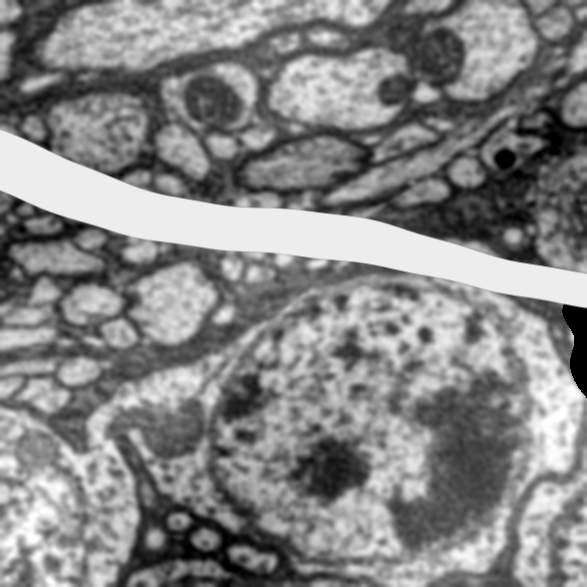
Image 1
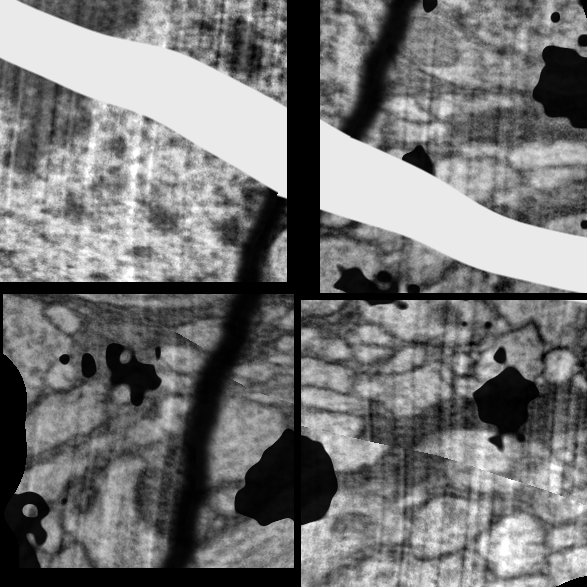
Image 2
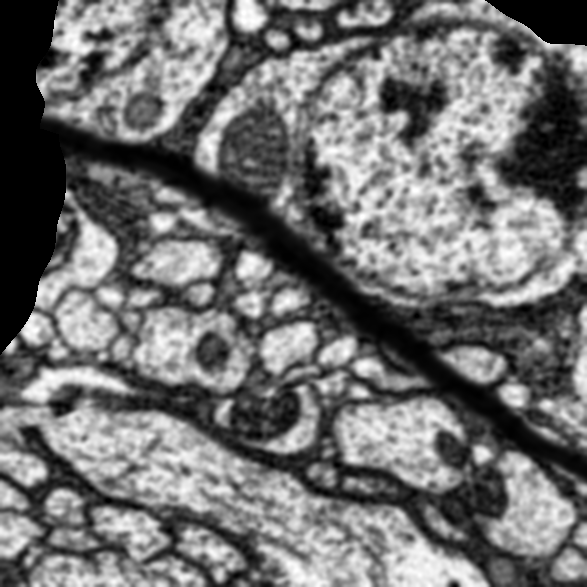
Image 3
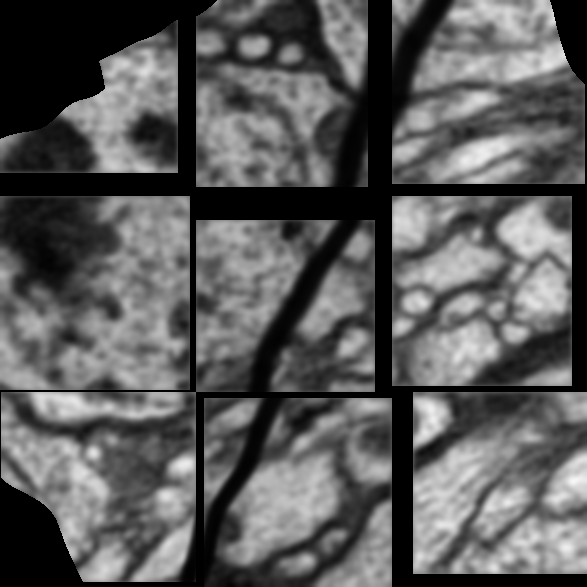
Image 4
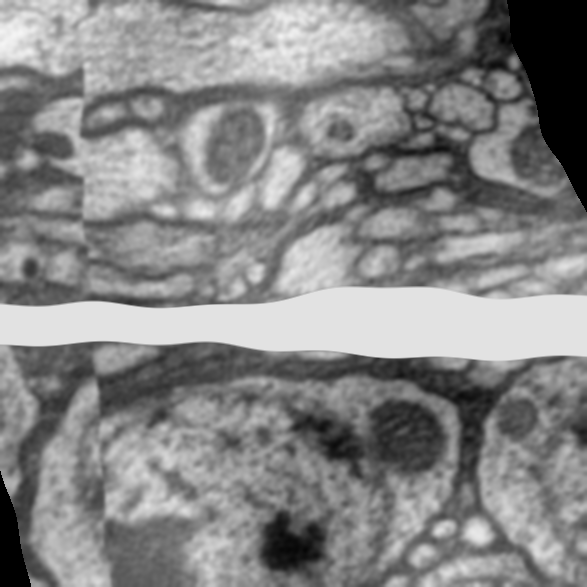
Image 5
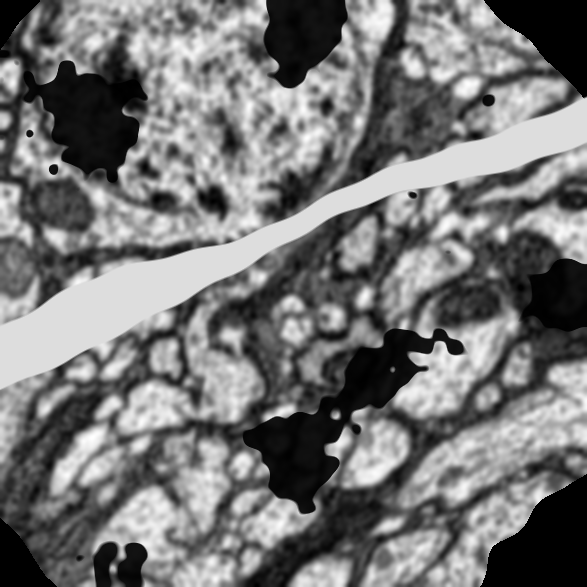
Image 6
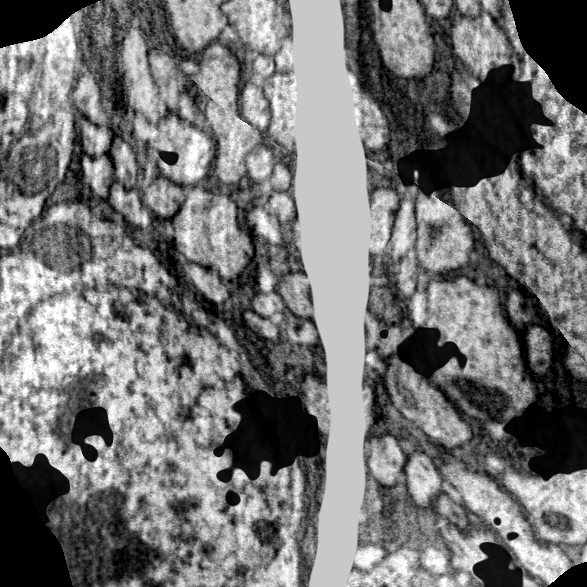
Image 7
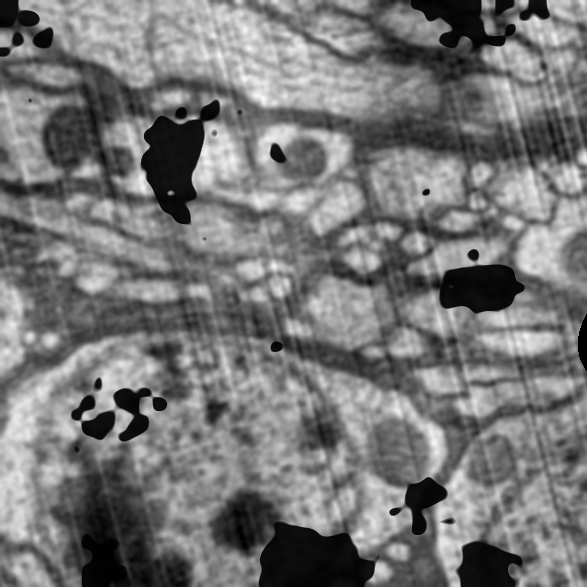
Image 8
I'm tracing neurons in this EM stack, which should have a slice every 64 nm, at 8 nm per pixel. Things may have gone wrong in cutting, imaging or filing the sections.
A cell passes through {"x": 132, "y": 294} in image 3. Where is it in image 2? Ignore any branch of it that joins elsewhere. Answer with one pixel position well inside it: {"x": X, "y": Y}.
{"x": 409, "y": 357}

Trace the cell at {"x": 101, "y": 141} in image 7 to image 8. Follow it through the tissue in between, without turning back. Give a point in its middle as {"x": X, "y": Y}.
{"x": 513, "y": 394}

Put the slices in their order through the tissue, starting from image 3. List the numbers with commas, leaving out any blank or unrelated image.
3, 5, 1, 8, 4, 7, 6, 2

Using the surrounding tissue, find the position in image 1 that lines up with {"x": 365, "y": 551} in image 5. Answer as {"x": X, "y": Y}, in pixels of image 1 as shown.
{"x": 260, "y": 506}

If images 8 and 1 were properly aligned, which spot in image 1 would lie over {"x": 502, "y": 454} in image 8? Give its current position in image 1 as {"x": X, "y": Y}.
{"x": 31, "y": 448}

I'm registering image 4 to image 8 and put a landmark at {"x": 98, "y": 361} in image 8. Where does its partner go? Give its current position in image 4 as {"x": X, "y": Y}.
{"x": 142, "y": 398}

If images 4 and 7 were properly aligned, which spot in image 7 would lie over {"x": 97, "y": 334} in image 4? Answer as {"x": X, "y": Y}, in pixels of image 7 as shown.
{"x": 210, "y": 524}

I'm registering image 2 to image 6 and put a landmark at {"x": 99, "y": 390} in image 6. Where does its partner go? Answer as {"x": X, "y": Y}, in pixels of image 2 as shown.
{"x": 465, "y": 133}

